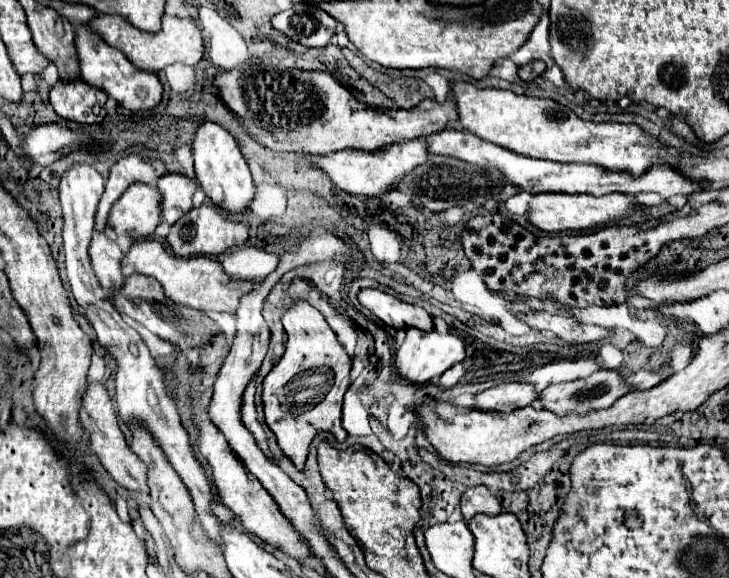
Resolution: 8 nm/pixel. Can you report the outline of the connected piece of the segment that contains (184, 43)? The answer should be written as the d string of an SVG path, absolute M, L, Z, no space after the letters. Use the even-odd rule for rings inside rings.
M97 14L91 18L87 24L103 42L109 46L119 48L127 60L137 68L137 70L147 70L147 72L159 72L169 64L181 62L185 66L197 66L203 58L203 40L201 40L201 30L197 24L189 18L173 18L173 16L163 16L163 28L157 34L147 34L135 26L131 26L123 16L115 14Z

